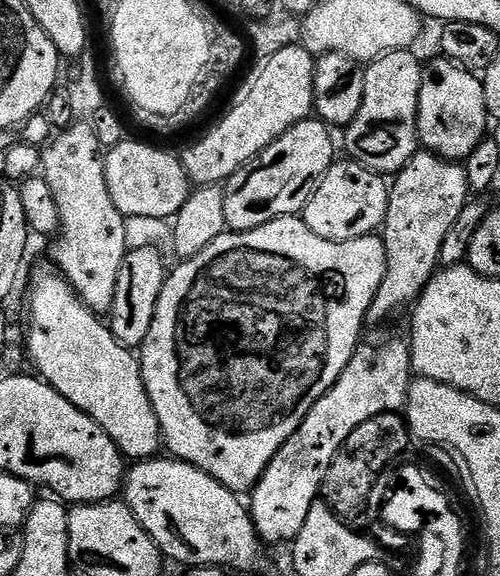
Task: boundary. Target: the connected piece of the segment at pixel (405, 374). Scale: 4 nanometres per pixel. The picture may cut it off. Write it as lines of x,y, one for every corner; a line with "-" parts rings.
379,337
376,341
360,344
355,350
353,359
345,367
345,371
337,379
337,383
305,415
301,427
273,455
267,464
267,469
261,475
255,488
250,490
249,512
253,523
258,527
259,536
264,542
287,541
294,542
295,536
305,527
305,519
309,519
311,506
320,500
323,480
337,455
339,448
353,435
361,423
373,419
382,413
402,414
407,407
407,392
413,380
411,367
411,346
399,337

